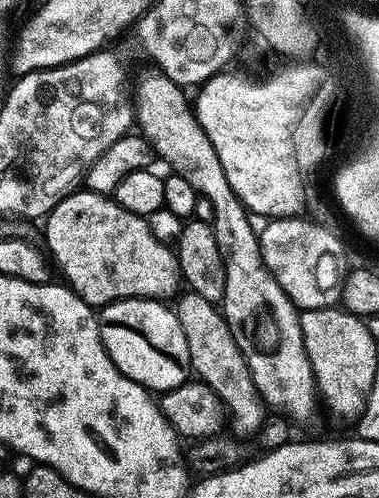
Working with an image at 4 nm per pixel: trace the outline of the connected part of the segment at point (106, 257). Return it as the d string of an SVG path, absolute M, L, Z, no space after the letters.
M77 192L64 197L43 221L45 243L65 276L64 284L94 307L136 297L164 302L176 298L183 285L177 254L151 235L148 220L119 207L112 196Z

